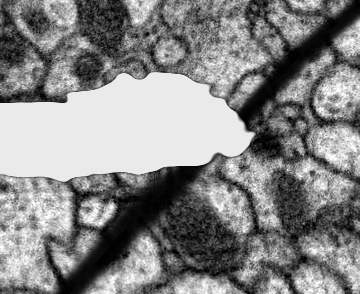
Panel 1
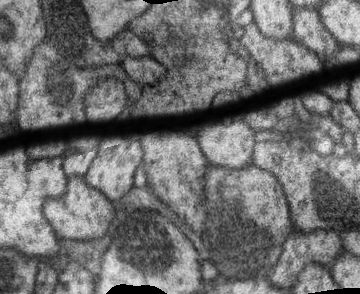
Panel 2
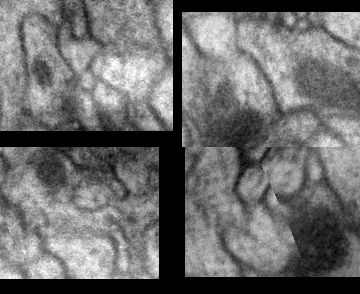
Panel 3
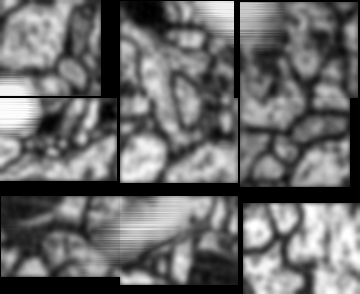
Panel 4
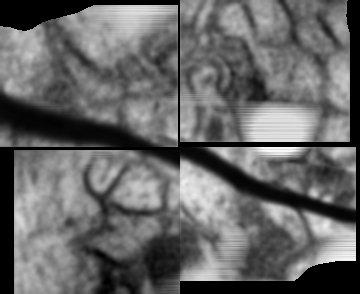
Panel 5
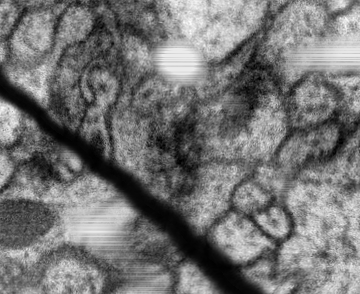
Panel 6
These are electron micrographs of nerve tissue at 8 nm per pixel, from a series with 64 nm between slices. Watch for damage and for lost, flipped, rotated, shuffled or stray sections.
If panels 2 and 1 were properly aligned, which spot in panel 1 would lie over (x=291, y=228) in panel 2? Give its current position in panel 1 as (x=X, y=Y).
(x=257, y=236)

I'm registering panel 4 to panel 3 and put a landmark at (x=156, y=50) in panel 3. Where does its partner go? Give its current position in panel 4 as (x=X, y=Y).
(x=8, y=65)

